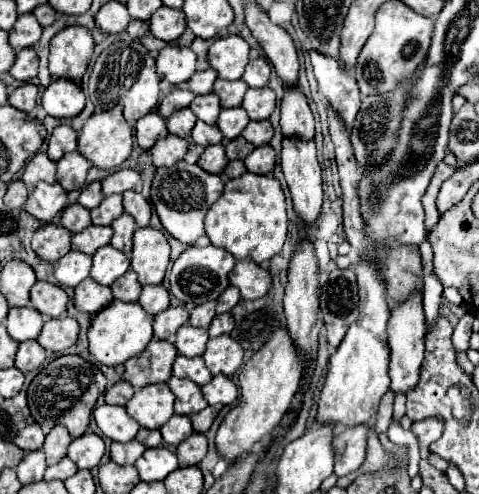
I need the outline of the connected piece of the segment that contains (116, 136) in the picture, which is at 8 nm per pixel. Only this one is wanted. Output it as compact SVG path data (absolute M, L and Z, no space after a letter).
M122 104L86 120L78 134L78 152L102 170L114 170L130 156L132 128L122 116Z

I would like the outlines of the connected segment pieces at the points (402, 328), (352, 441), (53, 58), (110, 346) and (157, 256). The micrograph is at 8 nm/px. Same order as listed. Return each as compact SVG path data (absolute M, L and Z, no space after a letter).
M410 294L410 298L404 304L398 304L392 308L392 320L388 322L388 346L390 346L390 392L394 396L408 394L410 388L418 384L420 366L424 360L424 336L426 336L426 324L424 324L424 310L422 310L422 296Z
M358 424L358 426L346 428L334 438L334 448L336 448L334 474L336 476L346 476L362 466L366 458L368 430L370 430L368 424Z
M68 26L50 40L50 74L56 78L80 82L94 52L94 40L88 28Z
M112 300L102 312L94 316L92 326L88 330L90 354L96 358L96 362L104 366L124 364L128 358L140 354L150 340L152 340L152 316L144 312L144 308L138 302Z
M138 228L134 232L132 268L140 284L160 284L170 264L170 244L156 228Z

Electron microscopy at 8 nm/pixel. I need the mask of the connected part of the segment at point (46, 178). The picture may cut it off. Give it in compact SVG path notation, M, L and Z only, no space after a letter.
M38 152L28 164L26 170L22 174L22 180L26 184L26 188L32 192L36 188L38 182L56 182L56 162L52 162L46 154Z

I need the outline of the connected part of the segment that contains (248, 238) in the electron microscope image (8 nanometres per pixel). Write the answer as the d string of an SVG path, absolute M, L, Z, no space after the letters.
M246 172L244 176L226 182L222 196L210 206L206 214L206 234L218 248L228 250L236 260L252 258L262 264L276 256L286 240L286 202L280 182L272 176Z

